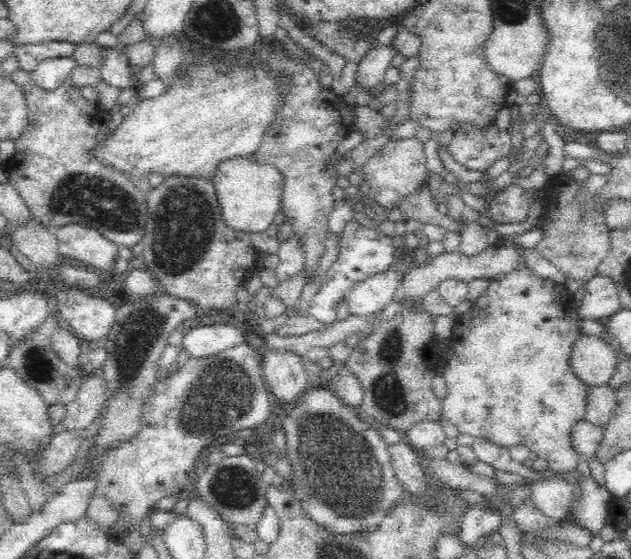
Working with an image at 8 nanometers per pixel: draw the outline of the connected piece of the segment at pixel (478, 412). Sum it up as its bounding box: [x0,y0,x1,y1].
[441,266,613,536]

